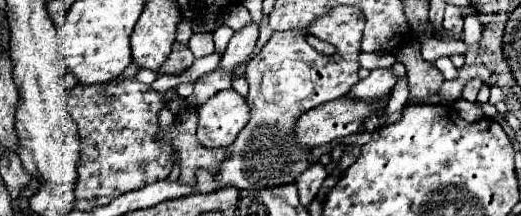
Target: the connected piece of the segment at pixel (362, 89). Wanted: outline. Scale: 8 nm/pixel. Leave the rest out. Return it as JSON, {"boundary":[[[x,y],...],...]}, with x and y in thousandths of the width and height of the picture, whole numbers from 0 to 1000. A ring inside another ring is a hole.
{"boundary":[[[716,319],[704,366],[693,366],[685,394],[678,394],[678,412],[670,412],[666,449],[689,468],[720,468],[739,431],[747,431],[758,384],[762,366],[750,338],[750,319]]]}

